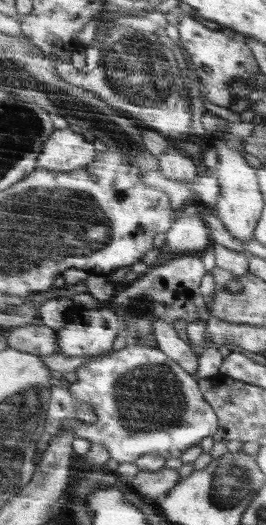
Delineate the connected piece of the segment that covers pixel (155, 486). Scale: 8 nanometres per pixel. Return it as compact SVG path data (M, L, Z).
M164 466L155 471L139 471L129 484L140 497L157 503L177 486L180 478L178 470Z

